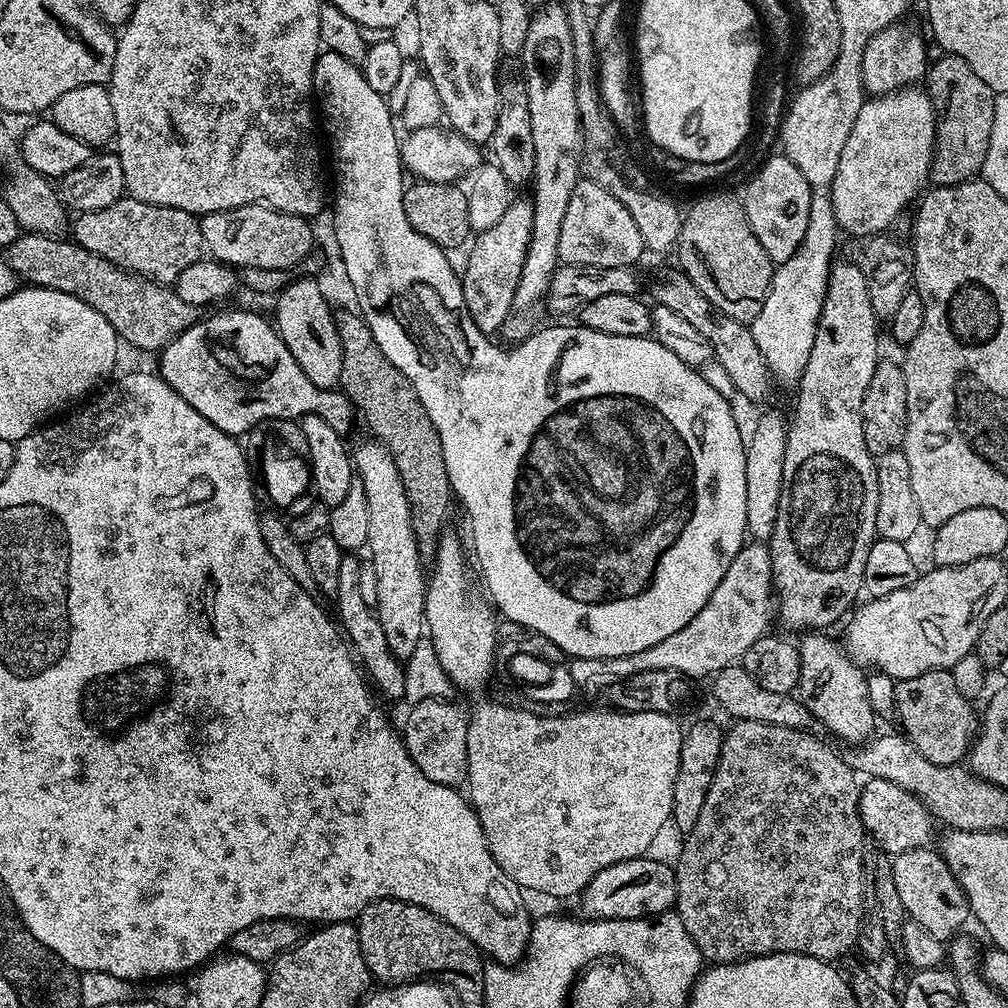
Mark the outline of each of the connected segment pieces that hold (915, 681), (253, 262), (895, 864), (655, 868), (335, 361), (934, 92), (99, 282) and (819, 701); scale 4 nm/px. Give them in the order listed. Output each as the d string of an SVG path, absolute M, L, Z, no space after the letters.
M939 668L938 670L930 670L926 674L918 674L918 678L906 678L905 680L896 681L896 706L894 709L894 716L900 719L903 735L907 736L908 742L913 744L917 750L922 753L926 758L930 758L930 762L935 764L960 764L961 761L967 757L973 743L974 737L978 731L978 716L972 713L973 701L969 697L958 694L958 690L952 685L952 674L951 671Z
M247 204L229 212L210 212L200 220L207 255L222 264L245 268L283 268L303 265L312 251L312 228L307 219L279 212L265 204Z
M935 847L906 850L891 857L890 867L895 889L898 890L907 919L911 923L922 926L922 930L934 934L934 938L948 942L970 920L968 899L964 897L962 886Z
M647 855L639 856L626 862L618 862L614 866L606 866L580 891L579 915L585 920L633 920L646 916L659 916L671 909L676 903L676 873L671 863L663 864L660 860L648 860Z
M293 279L281 289L275 297L276 320L275 327L280 337L286 342L290 354L302 366L302 374L314 382L319 388L335 389L340 383L342 374L342 342L338 338L334 308L328 305L324 292L315 284L314 279Z
M947 54L931 65L926 77L926 91L936 115L936 145L932 155L930 180L933 185L961 184L975 180L984 171L986 150L990 150L990 130L994 126L996 96L957 56Z
M22 234L6 250L7 262L25 285L70 294L98 310L98 314L114 326L123 343L125 340L144 352L156 354L202 319L201 309L182 302L171 287L155 284L145 276L119 268L114 262L94 255L71 239L60 239L64 238Z
M812 630L799 641L800 649L800 683L798 685L798 695L801 702L814 714L817 725L821 729L833 732L840 740L845 740L845 745L858 746L865 740L872 739L877 731L876 723L878 717L876 711L870 706L870 694L868 693L868 676L865 669L853 662L848 657L847 652L839 643L836 644L820 630Z

